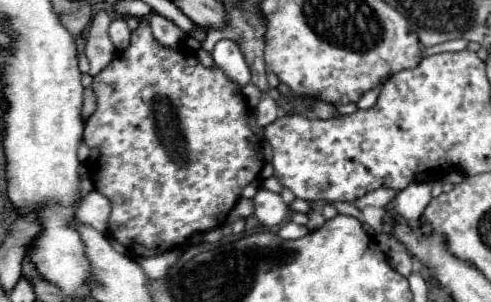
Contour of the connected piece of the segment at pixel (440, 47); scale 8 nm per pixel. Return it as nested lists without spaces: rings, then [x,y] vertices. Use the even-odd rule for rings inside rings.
[[[464,39],[448,41],[444,44],[438,44],[433,47],[426,48],[423,55],[433,55],[442,52],[462,51],[467,48],[468,42]]]

